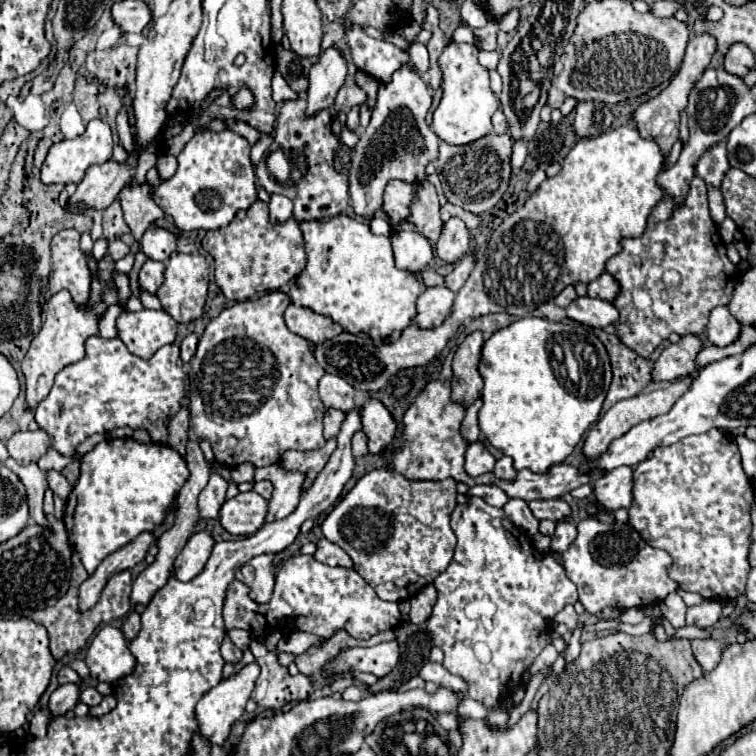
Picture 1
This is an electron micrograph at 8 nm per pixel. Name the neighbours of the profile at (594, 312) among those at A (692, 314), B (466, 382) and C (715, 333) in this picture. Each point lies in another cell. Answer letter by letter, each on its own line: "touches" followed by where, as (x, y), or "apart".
A: touches (618, 312)
B: apart
C: apart

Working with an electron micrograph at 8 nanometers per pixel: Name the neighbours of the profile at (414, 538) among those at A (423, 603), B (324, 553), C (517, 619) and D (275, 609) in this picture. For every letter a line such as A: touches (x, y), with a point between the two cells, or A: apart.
A: touches (420, 590)
B: touches (341, 548)
C: touches (454, 546)
D: touches (372, 587)

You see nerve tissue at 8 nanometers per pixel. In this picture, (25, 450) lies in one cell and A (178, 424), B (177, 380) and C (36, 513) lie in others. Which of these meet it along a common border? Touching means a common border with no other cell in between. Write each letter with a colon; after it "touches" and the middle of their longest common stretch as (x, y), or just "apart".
A: apart
B: touches (47, 434)
C: touches (20, 464)

